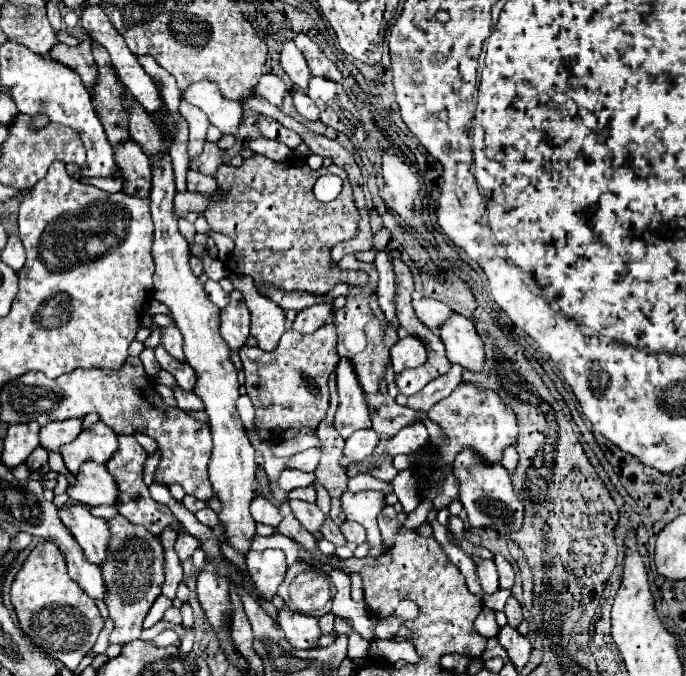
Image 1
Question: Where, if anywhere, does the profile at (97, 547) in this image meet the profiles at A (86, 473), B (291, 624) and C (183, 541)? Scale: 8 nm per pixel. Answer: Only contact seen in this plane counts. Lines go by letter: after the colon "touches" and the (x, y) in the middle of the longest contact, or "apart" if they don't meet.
A: touches (79, 503)
B: apart
C: apart

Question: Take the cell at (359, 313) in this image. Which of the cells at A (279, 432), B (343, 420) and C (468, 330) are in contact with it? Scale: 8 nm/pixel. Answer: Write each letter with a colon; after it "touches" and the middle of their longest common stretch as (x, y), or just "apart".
A: touches (336, 339)
B: touches (354, 373)
C: apart

